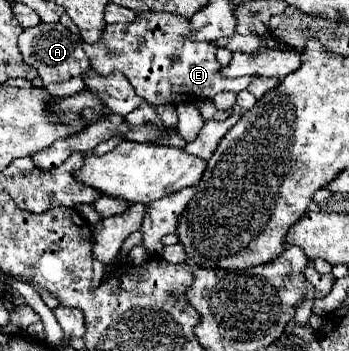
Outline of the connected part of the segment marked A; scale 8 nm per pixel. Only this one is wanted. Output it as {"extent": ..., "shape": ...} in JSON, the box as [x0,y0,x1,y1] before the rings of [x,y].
{"extent":[19,23,89,97],"shape":[[[41,23],[37,27],[29,27],[19,35],[19,47],[23,53],[23,59],[33,65],[39,71],[39,77],[43,79],[43,85],[49,93],[55,97],[69,97],[79,91],[83,91],[85,81],[81,73],[89,67],[89,59],[81,47],[81,37],[65,29],[61,23]]]}

